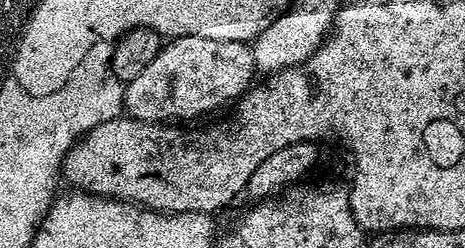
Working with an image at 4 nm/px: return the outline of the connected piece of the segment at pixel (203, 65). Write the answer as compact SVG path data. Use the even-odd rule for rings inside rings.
M187 35L172 38L162 44L151 63L140 71L135 79L125 85L123 109L128 116L137 121L155 121L158 123L193 123L196 117L205 117L216 109L232 106L237 98L250 89L258 72L253 58L253 50L243 41L224 41L223 39L203 39L203 35Z

